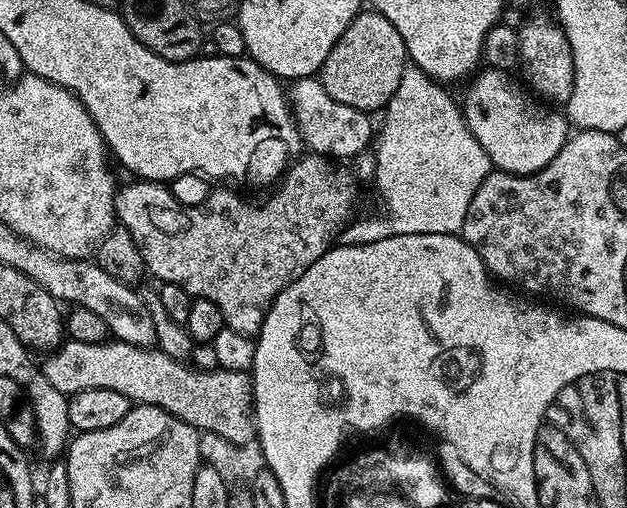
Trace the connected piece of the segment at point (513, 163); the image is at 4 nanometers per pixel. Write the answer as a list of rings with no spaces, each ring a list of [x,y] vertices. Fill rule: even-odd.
[[[481,70],[471,80],[468,96],[462,99],[464,119],[478,145],[486,149],[495,170],[508,171],[512,175],[535,175],[558,157],[562,145],[568,141],[570,124],[561,112],[560,115],[556,112],[559,110],[537,101],[512,77],[506,71]]]

